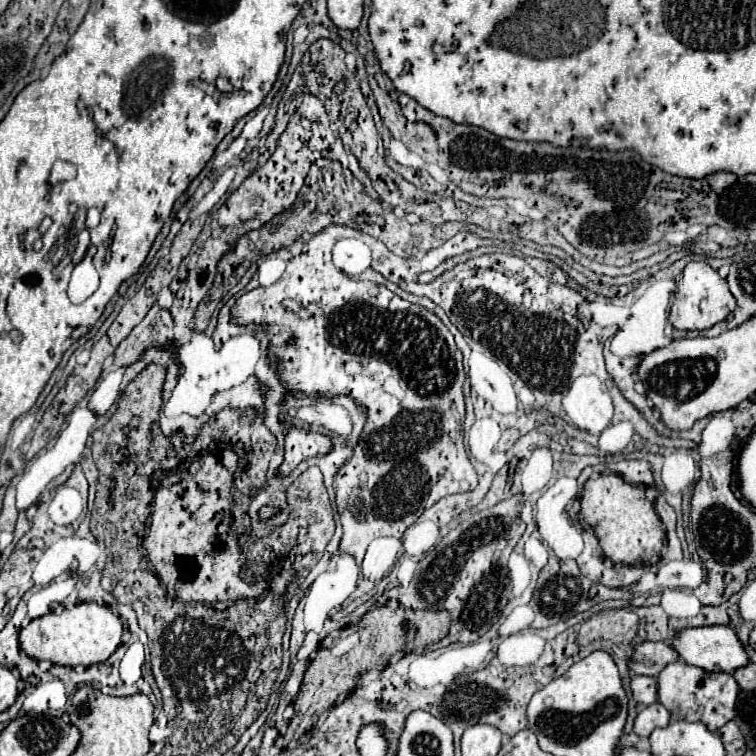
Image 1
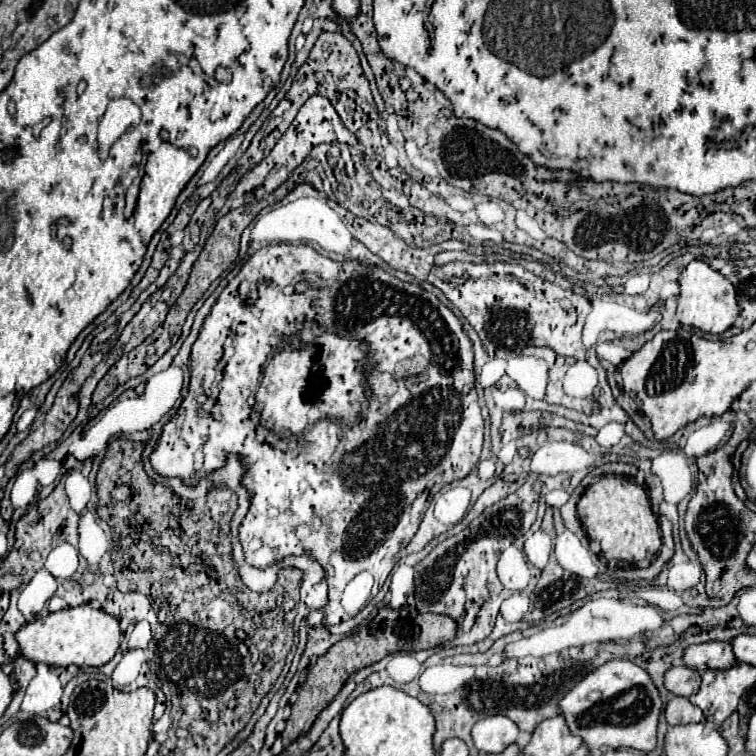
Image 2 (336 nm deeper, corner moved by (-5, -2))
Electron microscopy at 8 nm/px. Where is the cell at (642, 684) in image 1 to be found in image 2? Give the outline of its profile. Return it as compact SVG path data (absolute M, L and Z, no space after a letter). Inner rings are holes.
M673 666L665 674L665 686L677 696L691 696L701 686L701 672L687 666Z

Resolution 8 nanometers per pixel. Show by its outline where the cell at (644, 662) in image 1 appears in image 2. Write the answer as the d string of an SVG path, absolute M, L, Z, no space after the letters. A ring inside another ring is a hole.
M705 642L705 644L689 646L685 650L683 662L685 666L695 668L699 672L709 668L727 670L733 668L733 664L739 664L737 658L733 656L733 648L729 642Z

